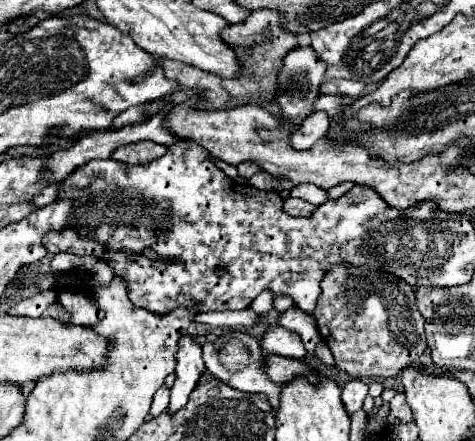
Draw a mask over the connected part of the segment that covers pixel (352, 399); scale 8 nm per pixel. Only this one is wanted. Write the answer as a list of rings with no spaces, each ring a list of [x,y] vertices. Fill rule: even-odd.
[[[354,379],[350,383],[346,383],[342,387],[342,403],[344,403],[344,409],[352,415],[354,411],[360,411],[362,409],[362,401],[366,399],[368,395],[368,385],[362,383],[360,379]]]

